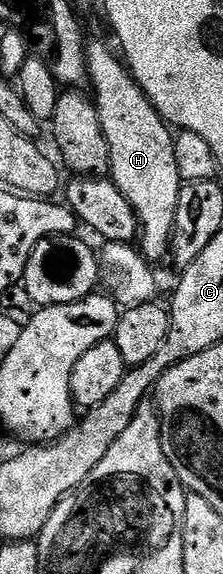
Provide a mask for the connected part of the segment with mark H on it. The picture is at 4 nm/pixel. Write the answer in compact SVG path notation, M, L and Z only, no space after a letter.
M89 41L87 47L91 93L112 161L110 177L122 196L130 200L140 221L139 251L148 262L156 264L159 258L169 257L172 229L178 212L182 183L178 160L174 160L176 139L168 123L144 95L144 90L133 78L121 55L104 42Z

